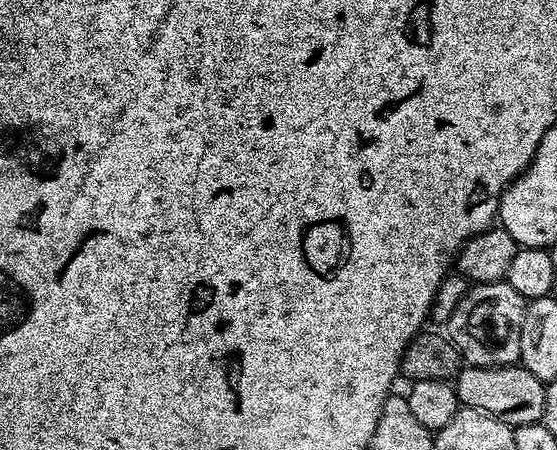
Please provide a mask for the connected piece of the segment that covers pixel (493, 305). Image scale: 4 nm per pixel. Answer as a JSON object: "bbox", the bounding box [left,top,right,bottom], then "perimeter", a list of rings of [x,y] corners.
{"bbox":[447,281,525,367],"perimeter":[[[507,281],[500,283],[479,283],[468,288],[465,296],[459,301],[447,324],[447,334],[451,342],[457,346],[462,360],[471,367],[508,367],[516,364],[521,357],[519,349],[519,337],[523,329],[523,317],[525,316],[525,298]]]}

